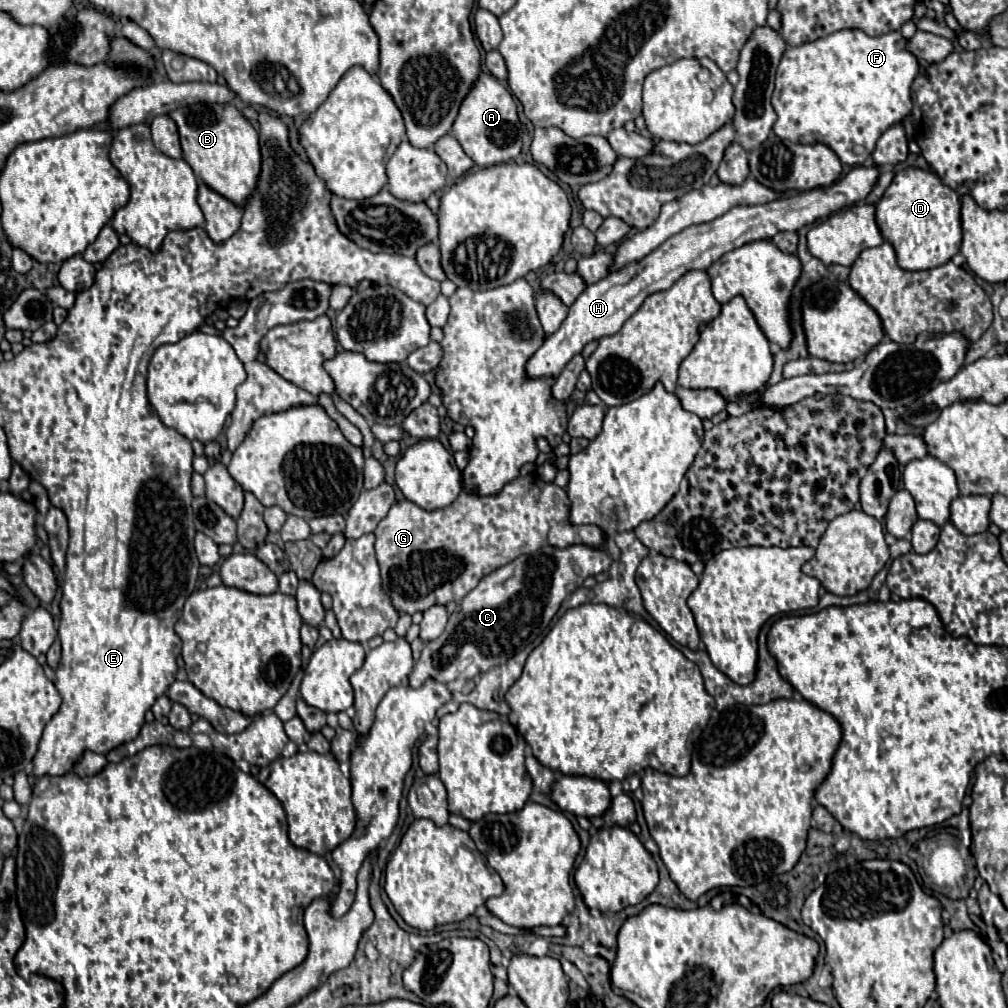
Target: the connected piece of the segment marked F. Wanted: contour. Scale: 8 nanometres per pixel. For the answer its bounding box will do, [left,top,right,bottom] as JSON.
[773,30,919,166]

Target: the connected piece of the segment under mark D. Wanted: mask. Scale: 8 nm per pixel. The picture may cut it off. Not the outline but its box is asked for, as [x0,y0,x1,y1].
[875,168,961,270]

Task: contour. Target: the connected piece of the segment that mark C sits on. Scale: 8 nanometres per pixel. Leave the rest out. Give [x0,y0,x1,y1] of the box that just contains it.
[407,544,611,688]

